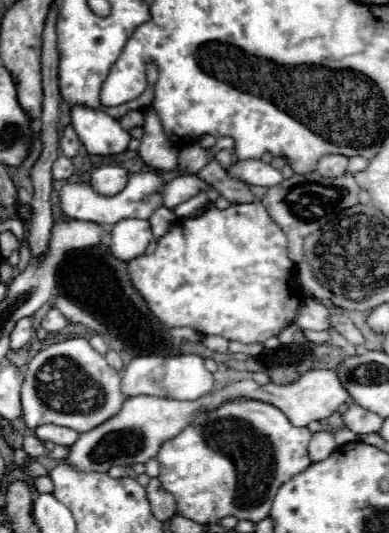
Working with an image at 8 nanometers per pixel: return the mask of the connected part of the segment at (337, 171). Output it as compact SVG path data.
M325 155L317 165L317 173L323 177L341 177L345 171L347 171L347 157L343 155Z

